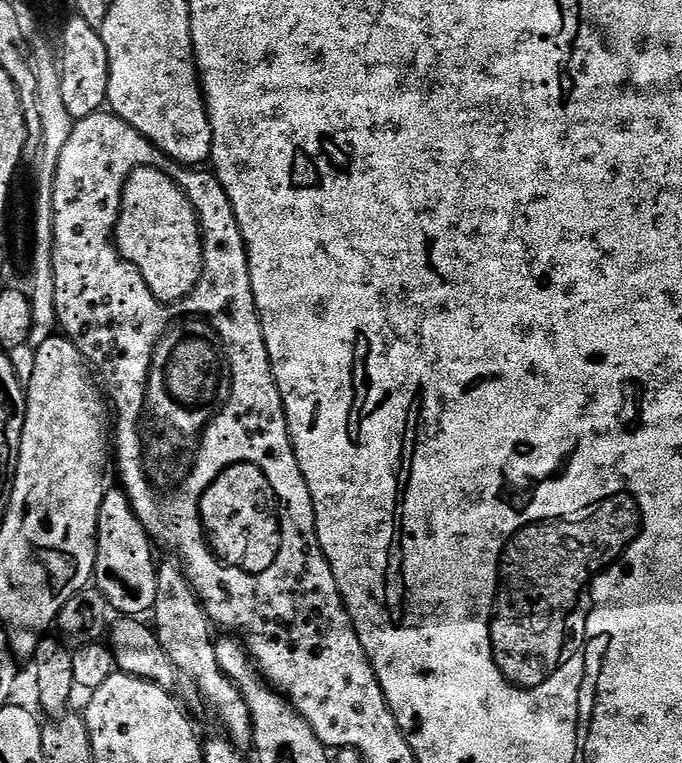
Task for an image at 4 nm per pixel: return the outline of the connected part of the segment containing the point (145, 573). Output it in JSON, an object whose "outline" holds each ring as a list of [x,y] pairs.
{"outline":[[[107,489],[99,511],[96,531],[95,587],[110,602],[115,613],[126,618],[140,618],[153,611],[157,600],[157,567],[154,544],[141,520],[133,512],[123,489]]]}

